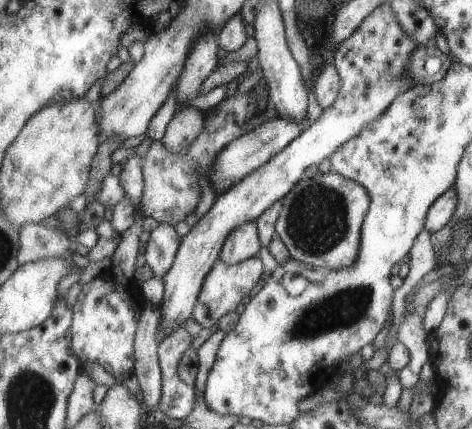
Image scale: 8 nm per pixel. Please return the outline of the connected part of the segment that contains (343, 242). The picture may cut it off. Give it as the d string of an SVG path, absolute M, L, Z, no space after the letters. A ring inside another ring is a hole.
M332 170L329 173L324 174L316 174L311 178L303 178L301 179L287 196L284 196L282 200L282 209L280 210L280 215L275 223L275 232L276 235L283 239L283 242L287 245L287 248L290 250L290 254L295 260L299 262L308 264L309 266L313 266L313 268L333 268L333 270L341 270L341 268L349 268L349 266L353 266L355 262L359 259L360 250L361 250L361 240L362 240L362 228L365 222L367 213L371 208L371 195L369 190L363 186L363 184L359 184L359 181L355 179L347 178L342 174L333 172Z

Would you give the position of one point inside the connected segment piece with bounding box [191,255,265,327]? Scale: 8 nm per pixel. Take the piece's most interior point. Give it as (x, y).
(226, 285)

